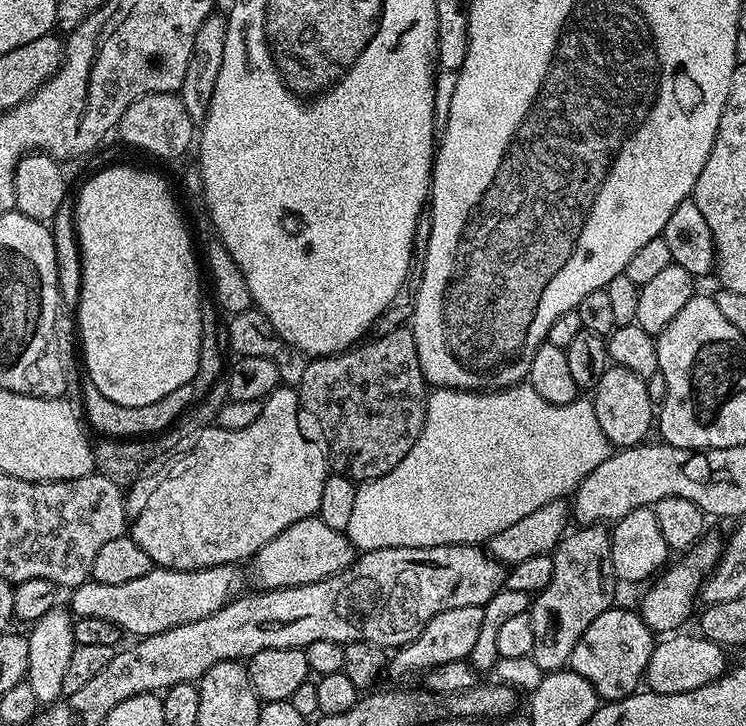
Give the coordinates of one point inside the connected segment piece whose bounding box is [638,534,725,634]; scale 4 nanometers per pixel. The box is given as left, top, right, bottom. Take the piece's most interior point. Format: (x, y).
(669, 604)

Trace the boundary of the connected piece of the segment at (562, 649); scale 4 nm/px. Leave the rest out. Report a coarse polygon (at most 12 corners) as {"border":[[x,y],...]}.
{"border":[[569,531],[535,593],[531,663],[561,671],[613,607],[612,533]]}

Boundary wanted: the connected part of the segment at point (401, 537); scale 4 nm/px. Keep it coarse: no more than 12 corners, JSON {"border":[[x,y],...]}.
{"border":[[436,388],[361,553],[483,545],[614,451],[591,399]]}

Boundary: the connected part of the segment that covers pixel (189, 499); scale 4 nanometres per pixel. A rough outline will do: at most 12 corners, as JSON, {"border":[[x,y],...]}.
{"border":[[275,388],[127,489],[155,567],[251,561],[330,465]]}

